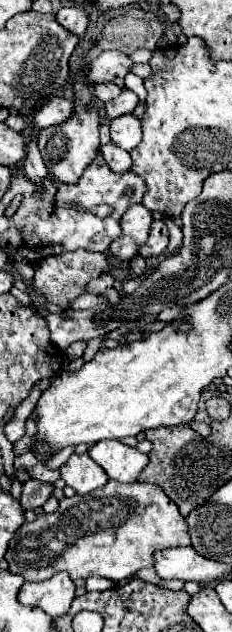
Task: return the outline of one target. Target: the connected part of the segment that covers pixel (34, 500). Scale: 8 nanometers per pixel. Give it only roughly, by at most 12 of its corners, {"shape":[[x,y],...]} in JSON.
{"shape":[[30,479],[23,484],[21,504],[35,510],[45,504],[55,486]]}

